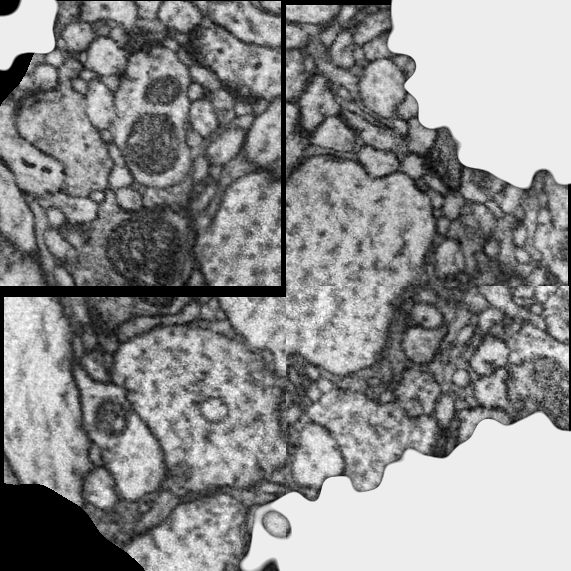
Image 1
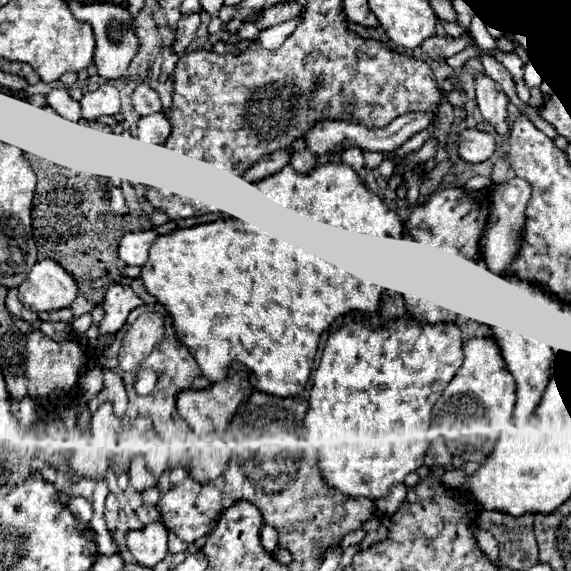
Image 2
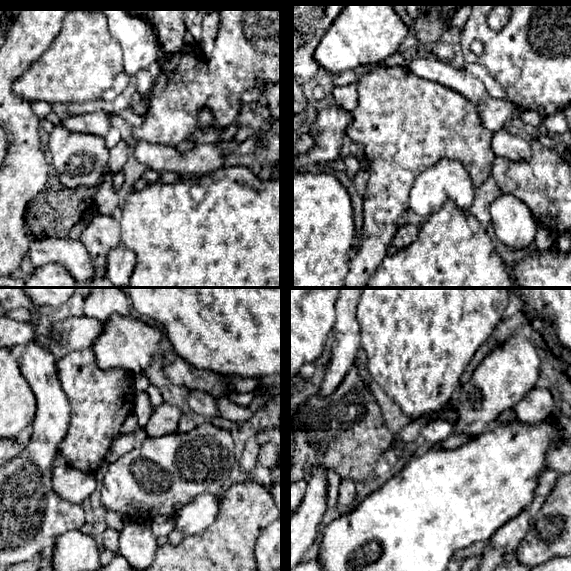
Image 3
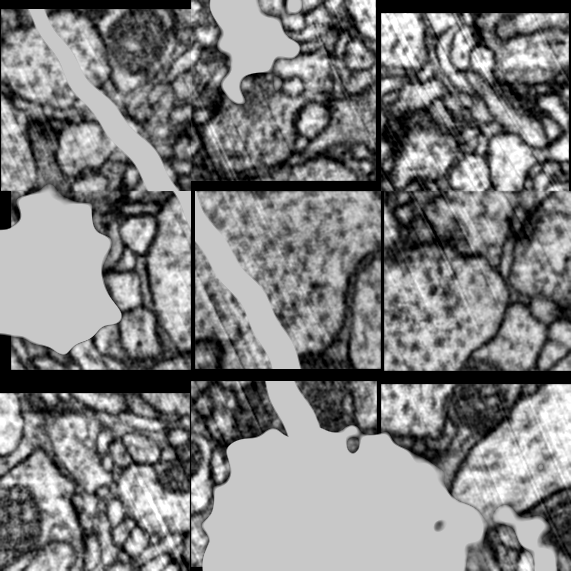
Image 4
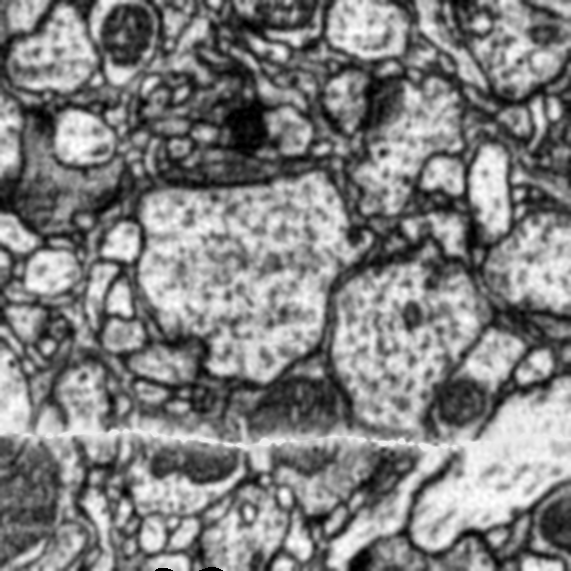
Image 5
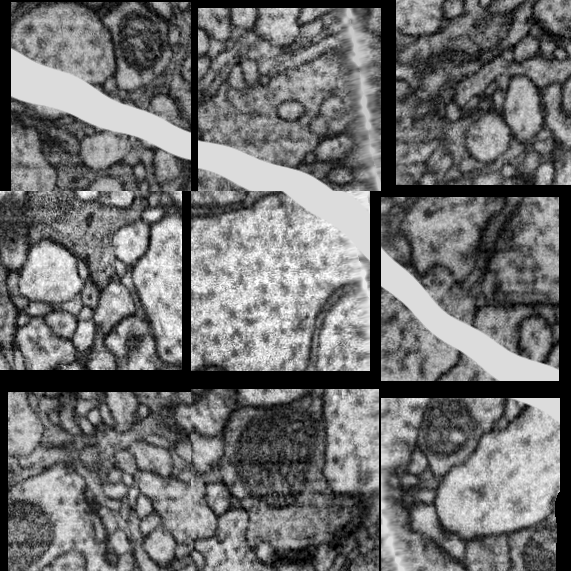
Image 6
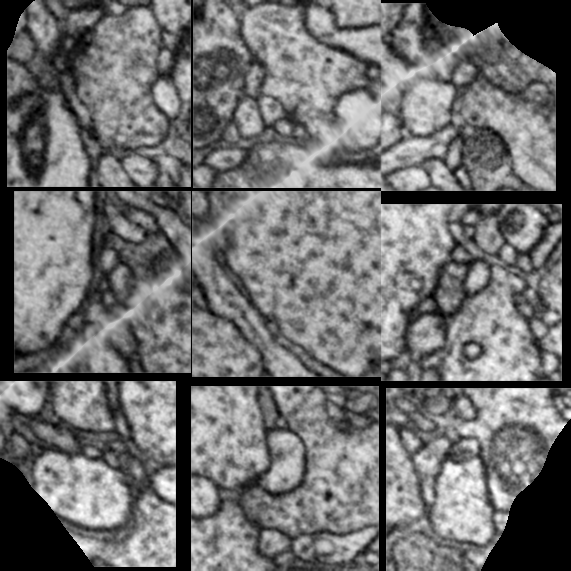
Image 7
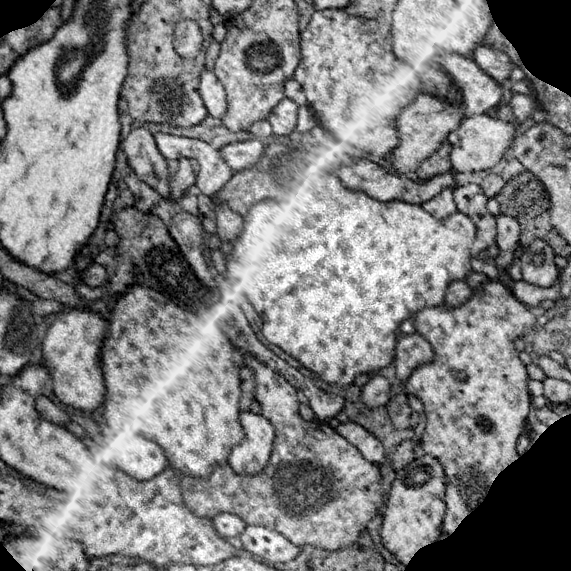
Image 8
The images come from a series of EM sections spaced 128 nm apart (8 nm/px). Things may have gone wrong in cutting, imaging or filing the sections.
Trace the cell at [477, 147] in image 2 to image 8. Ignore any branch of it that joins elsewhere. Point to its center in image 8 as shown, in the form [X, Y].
[251, 455]

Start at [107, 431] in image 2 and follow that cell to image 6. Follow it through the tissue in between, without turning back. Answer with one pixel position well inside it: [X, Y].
[121, 402]

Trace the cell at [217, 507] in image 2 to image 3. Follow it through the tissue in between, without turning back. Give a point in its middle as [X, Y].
[269, 456]

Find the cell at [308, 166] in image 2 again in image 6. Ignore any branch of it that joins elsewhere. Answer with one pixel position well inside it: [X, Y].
[340, 176]

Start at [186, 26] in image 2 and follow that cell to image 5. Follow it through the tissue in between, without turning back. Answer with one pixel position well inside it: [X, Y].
[152, 109]

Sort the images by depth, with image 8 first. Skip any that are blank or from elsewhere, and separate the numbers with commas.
8, 7, 3, 1, 5, 4, 6, 2

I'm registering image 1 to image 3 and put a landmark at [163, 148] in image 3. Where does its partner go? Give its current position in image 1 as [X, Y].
[463, 243]

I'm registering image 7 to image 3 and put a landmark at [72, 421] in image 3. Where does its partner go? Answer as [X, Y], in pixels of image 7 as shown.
[308, 42]

